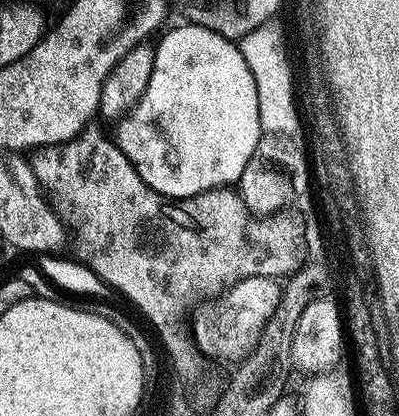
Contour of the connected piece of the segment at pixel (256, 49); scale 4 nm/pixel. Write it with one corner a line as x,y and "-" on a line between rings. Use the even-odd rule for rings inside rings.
268,23
249,31
238,42
243,56
253,77
257,89
257,107
259,108
259,128
264,134
274,135
280,139
291,139
299,129
299,113
295,110
297,97
293,92
293,67
283,54
283,37
275,23

